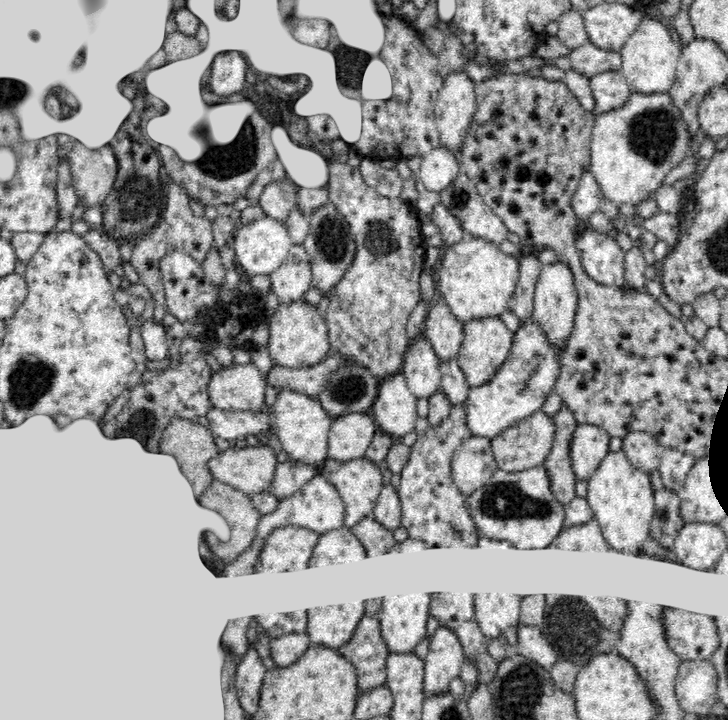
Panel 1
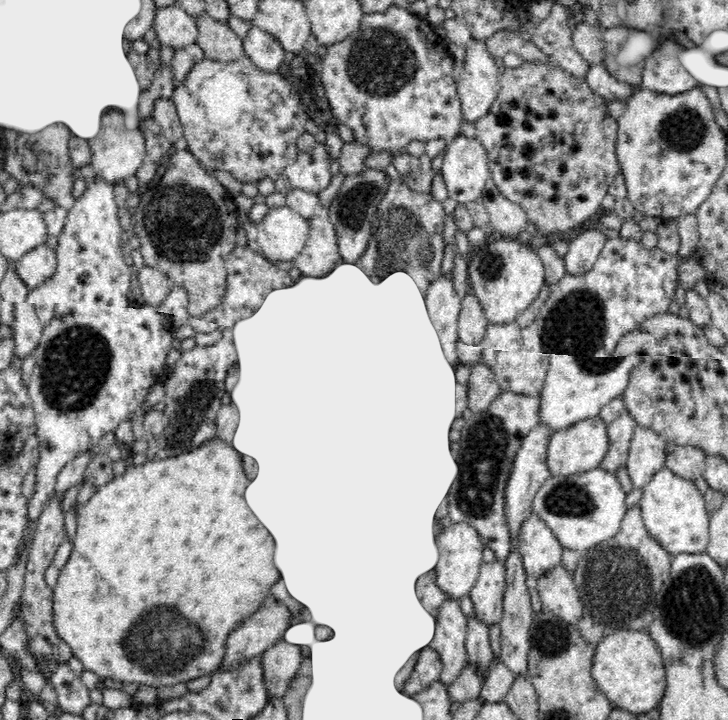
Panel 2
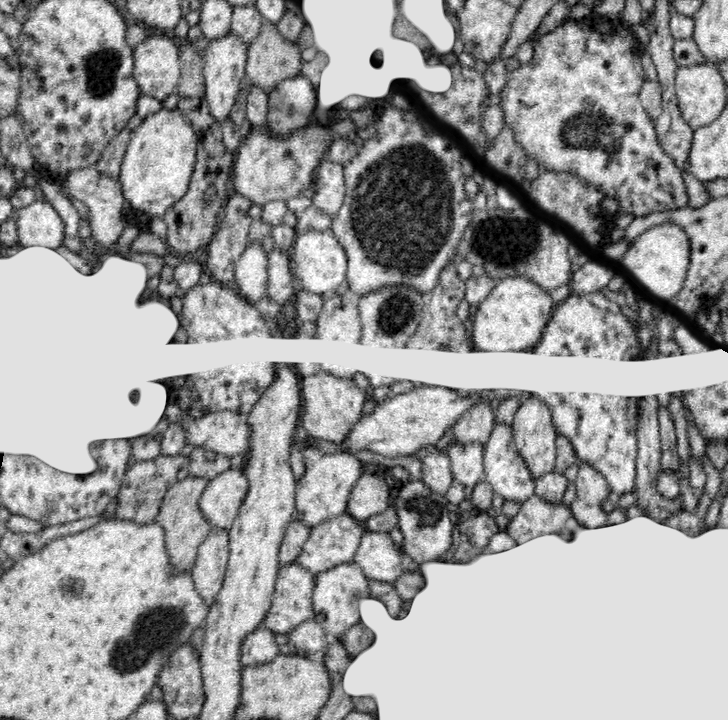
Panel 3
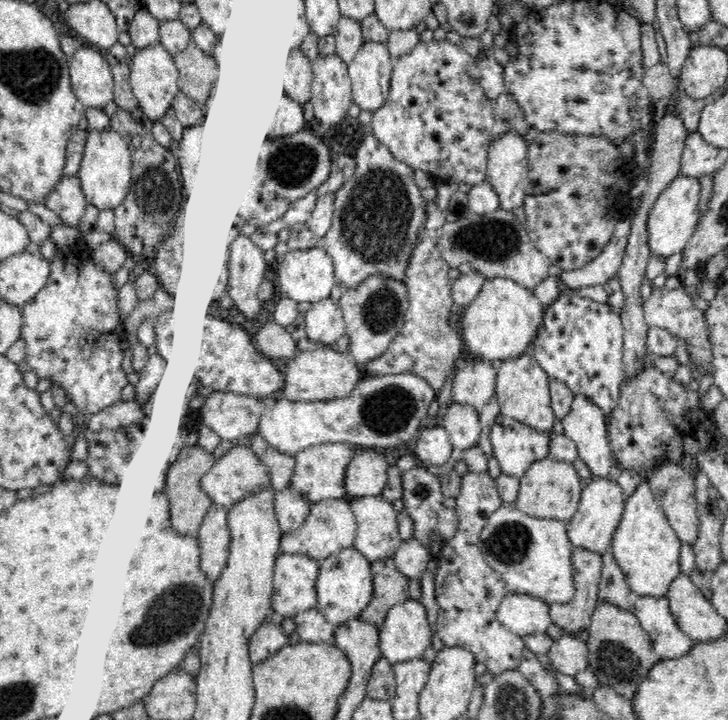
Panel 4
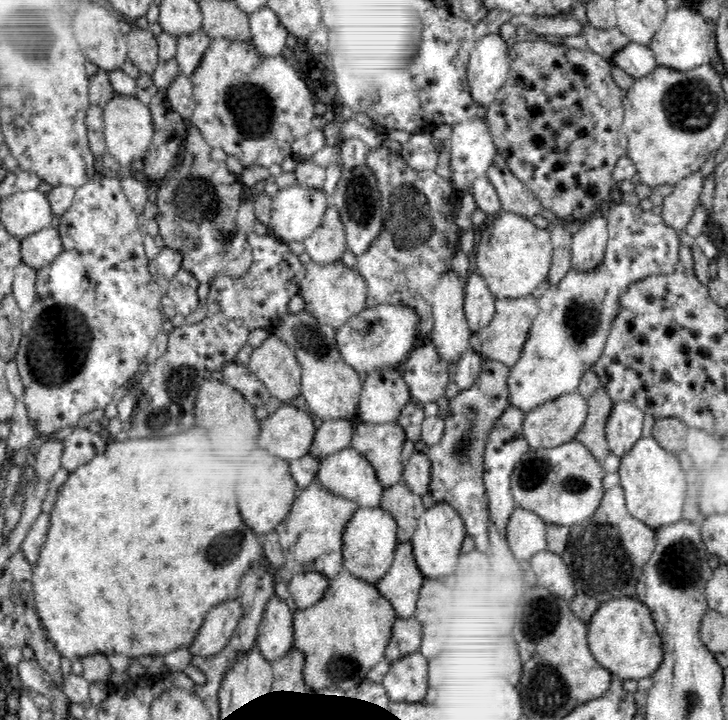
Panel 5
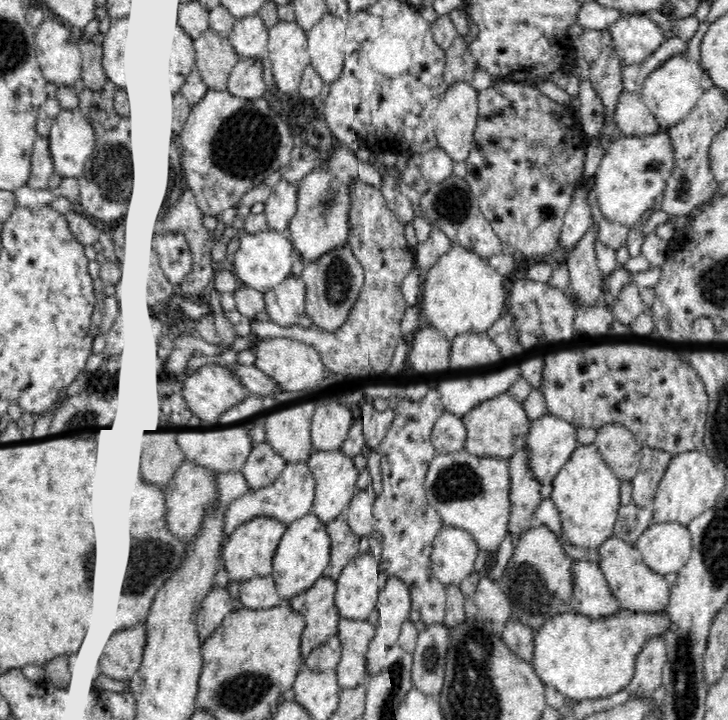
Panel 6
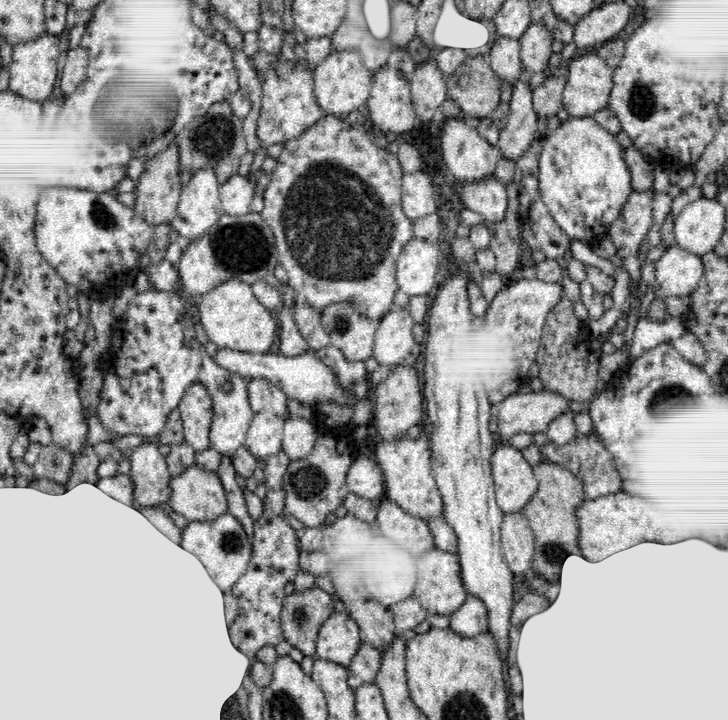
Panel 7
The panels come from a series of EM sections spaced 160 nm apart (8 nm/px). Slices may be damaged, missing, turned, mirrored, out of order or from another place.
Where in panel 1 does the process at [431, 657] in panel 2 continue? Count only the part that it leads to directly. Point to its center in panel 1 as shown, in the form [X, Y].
[377, 702]

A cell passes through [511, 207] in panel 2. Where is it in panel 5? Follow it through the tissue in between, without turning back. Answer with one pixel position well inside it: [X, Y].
[516, 197]

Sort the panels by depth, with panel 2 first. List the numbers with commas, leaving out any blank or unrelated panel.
2, 5, 1, 6, 4, 3, 7

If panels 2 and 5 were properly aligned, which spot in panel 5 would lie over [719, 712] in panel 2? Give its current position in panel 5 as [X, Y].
[710, 679]

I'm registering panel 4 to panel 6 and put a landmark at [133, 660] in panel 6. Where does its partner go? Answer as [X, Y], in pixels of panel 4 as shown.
[194, 696]

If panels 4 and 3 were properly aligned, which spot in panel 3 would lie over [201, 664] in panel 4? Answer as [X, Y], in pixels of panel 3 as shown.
[199, 679]

